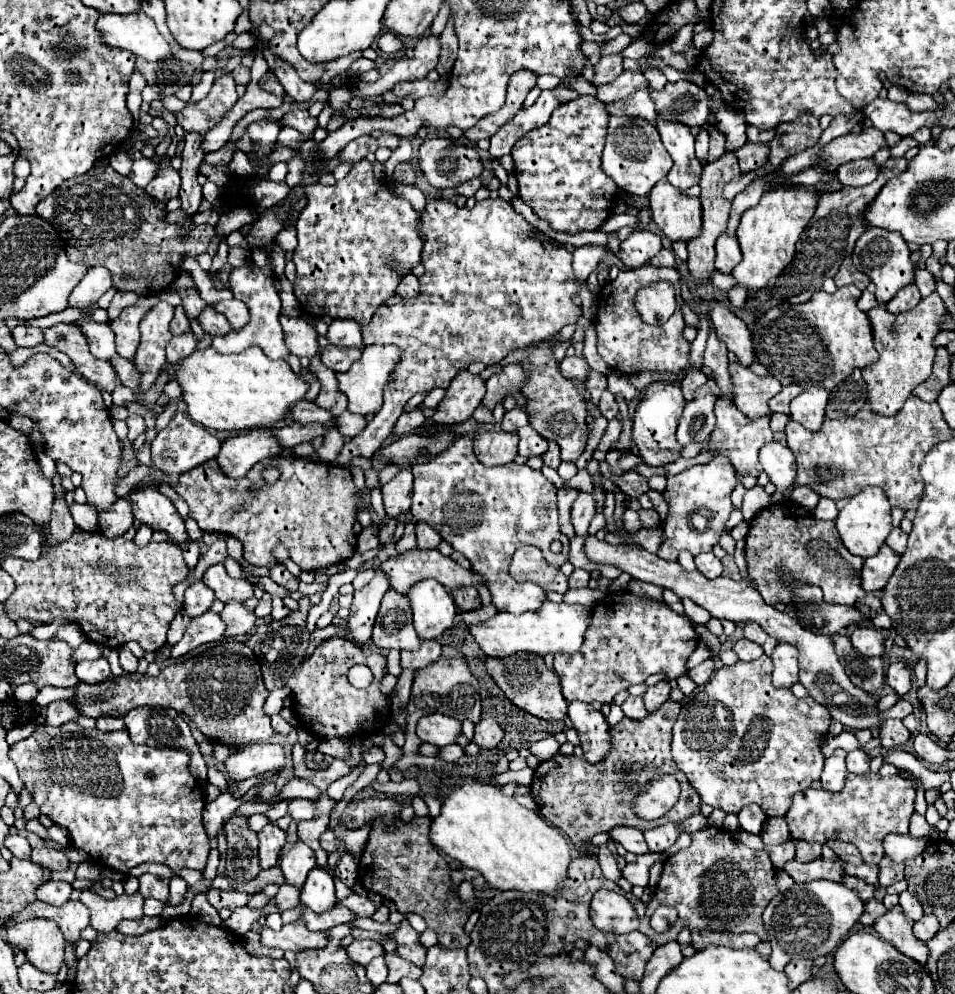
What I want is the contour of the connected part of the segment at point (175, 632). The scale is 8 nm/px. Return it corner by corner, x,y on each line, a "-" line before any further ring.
181,609
179,613
177,613
177,617
173,619
173,623
171,623
171,629
169,629
169,645
175,645
179,639
181,639
181,635
185,633
185,627
189,625
189,617
185,615
185,611

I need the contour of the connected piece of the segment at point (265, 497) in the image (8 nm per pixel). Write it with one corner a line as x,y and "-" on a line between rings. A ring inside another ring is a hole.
291,455
265,459
259,465
273,465
281,469
279,481
275,485
263,483
259,497
251,495
251,485
259,483
257,465
247,473
245,479
225,479
225,475
217,471
217,459
211,459
211,463
201,463
201,467
179,475
179,481
171,483
171,487
187,501
191,517
203,531
235,535
241,539
249,565
261,567
275,563
271,549
279,543
289,549
291,559
305,571
335,565
355,553
357,535
353,533
353,523
357,513
357,489
347,467
313,463
-
341,481
351,481
351,485
-
237,505
245,505
245,509
235,511

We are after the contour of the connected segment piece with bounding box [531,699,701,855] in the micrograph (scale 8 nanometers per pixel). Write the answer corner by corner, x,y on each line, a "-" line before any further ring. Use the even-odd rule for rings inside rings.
669,699
655,713
649,713
641,721
633,719
619,721
611,729
613,749
607,755
605,763
591,765
583,757
575,755
565,757
557,753
553,759
549,759
549,763
545,761
535,769
531,795
539,805
539,813
551,825
559,827
571,839
573,847
581,851
581,855
585,853
585,843
593,835
607,833
615,825
631,825
641,831
647,831
667,821
681,823
691,815
701,813
701,797
671,759
671,727
679,715
679,707
681,705
677,701
-
665,773
675,775
675,779
681,785
681,797
677,801
677,807
657,821
639,819
631,809
631,799
637,795
639,789
643,789
649,783
653,775
665,775

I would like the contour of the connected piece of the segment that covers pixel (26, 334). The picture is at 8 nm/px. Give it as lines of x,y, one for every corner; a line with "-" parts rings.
17,325
13,329
13,339
19,347
35,347
43,343
43,331
37,327
29,327
29,325

